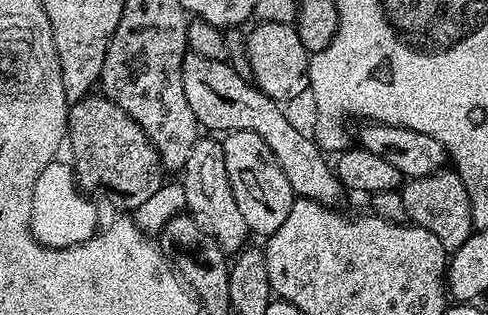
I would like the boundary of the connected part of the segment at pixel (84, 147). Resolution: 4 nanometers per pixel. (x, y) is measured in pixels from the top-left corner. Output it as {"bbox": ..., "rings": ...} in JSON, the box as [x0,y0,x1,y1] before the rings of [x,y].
{"bbox":[66,94,164,210],"rings":[[[90,94],[70,105],[66,135],[73,152],[71,165],[75,180],[82,191],[93,194],[95,190],[111,190],[121,196],[121,202],[128,210],[134,210],[163,185],[164,171],[152,142],[142,128],[108,96]]]}

